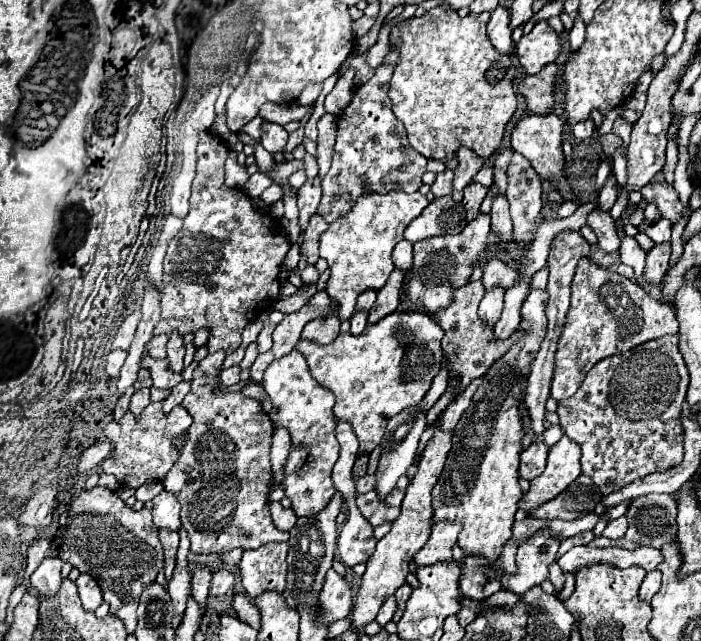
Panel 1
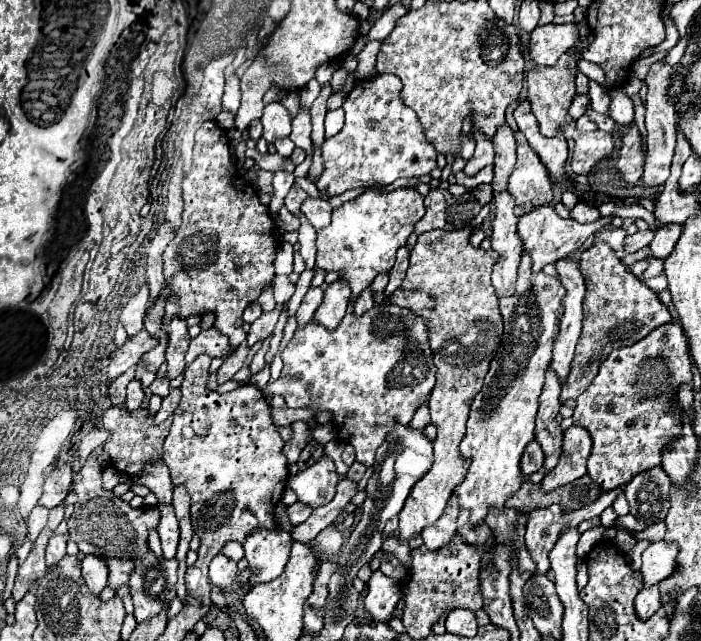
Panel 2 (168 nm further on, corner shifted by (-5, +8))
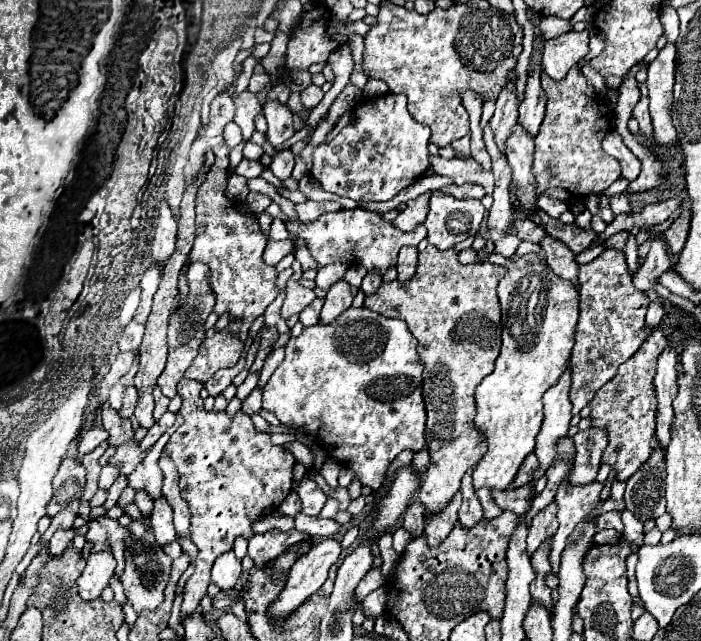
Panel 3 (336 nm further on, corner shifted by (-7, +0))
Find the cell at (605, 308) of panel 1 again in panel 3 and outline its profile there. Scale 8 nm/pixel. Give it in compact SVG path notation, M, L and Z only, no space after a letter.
M604 249L592 263L580 265L580 319L576 325L576 343L570 357L572 367L572 413L578 415L582 407L590 403L594 393L610 381L620 363L630 359L650 335L646 331L646 309L650 297L636 291L632 275L626 267L622 251Z

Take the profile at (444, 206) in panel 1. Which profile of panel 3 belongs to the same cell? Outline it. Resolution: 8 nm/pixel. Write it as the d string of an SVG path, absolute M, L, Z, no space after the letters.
M436 193L430 199L430 211L424 221L430 245L450 249L470 235L478 233L484 207L478 199L454 199L452 195Z

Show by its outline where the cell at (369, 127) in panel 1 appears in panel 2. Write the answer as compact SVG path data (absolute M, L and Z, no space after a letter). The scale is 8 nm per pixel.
M376 75L374 79L360 81L350 95L346 97L342 109L346 111L346 125L334 137L328 137L322 143L322 159L324 159L324 173L320 175L316 187L328 195L342 195L348 189L366 187L366 185L390 185L402 177L422 177L428 175L436 167L436 149L426 141L422 123L418 115L406 107L400 99L402 83L394 75Z

